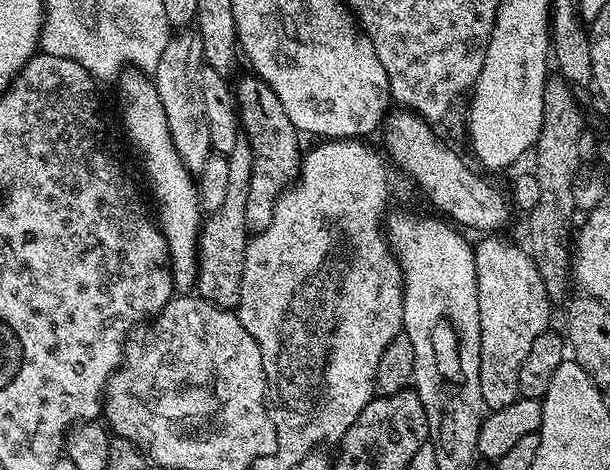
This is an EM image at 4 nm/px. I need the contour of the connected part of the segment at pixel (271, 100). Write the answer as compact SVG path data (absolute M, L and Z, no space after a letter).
M248 74L240 84L234 85L235 102L239 105L239 123L242 135L251 143L251 176L249 195L245 204L246 226L250 233L263 232L272 221L272 210L276 200L297 180L302 171L303 152L299 150L300 133L295 131L293 122L289 122L289 114L285 114L285 106L281 106L281 98L273 94L273 90L260 76Z

